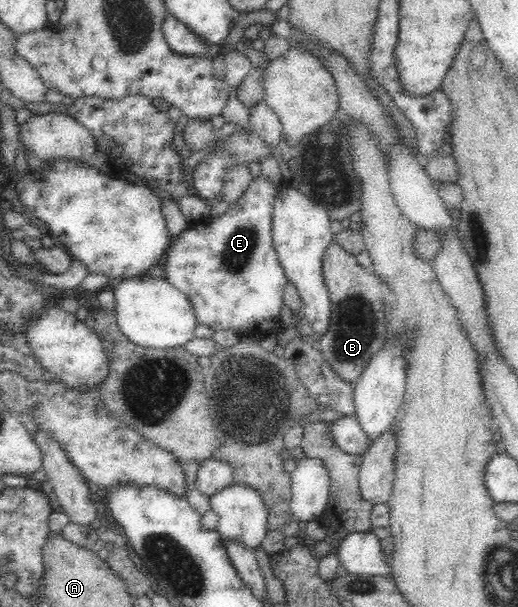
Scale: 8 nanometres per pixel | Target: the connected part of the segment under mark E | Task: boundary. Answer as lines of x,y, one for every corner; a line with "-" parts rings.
260,175
252,179
243,196
229,206
223,216
192,223
180,236
171,238
170,248
165,252
163,280
186,295
193,305
197,324
204,324
214,332
229,330
257,340
277,333
288,284
272,242
272,217
277,193
275,186

